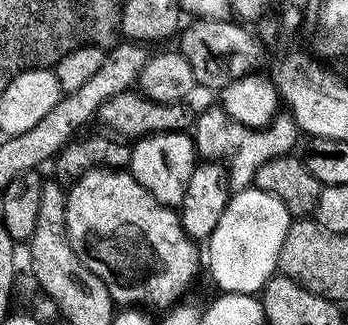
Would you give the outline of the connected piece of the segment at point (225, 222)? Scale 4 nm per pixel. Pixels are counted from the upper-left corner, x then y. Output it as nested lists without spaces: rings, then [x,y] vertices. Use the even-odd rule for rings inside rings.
[[[254,187],[232,192],[227,198],[227,206],[217,219],[211,236],[205,241],[205,269],[219,283],[223,291],[259,291],[265,284],[263,269],[278,270],[281,243],[289,224],[289,214],[285,203],[269,191]]]

